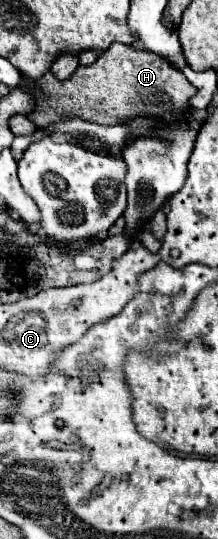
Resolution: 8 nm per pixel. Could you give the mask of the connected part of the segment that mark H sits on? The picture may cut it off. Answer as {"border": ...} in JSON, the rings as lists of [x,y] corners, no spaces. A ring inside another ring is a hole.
{"border":[[[114,43],[112,47],[102,51],[100,57],[92,65],[86,65],[86,67],[80,65],[72,73],[70,79],[58,81],[48,71],[38,81],[30,81],[30,79],[22,77],[18,87],[34,97],[34,109],[26,117],[36,127],[46,127],[46,125],[54,123],[56,117],[60,117],[60,115],[76,115],[80,119],[86,119],[86,121],[92,121],[98,125],[116,125],[116,123],[124,123],[128,117],[150,117],[150,115],[154,115],[156,119],[162,119],[164,115],[182,119],[188,113],[188,99],[196,93],[194,87],[188,83],[188,79],[178,69],[174,69],[166,59],[158,57],[156,53],[150,53],[144,49],[134,49],[124,43]]]}

